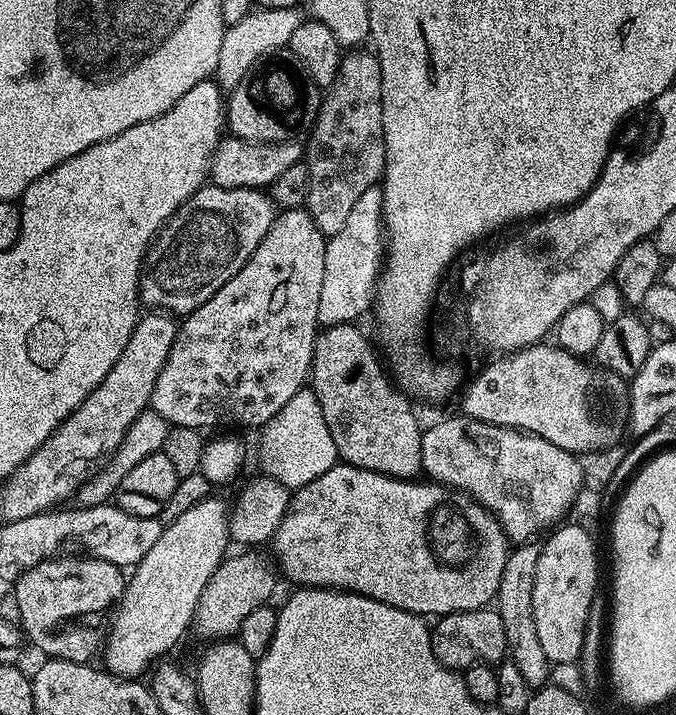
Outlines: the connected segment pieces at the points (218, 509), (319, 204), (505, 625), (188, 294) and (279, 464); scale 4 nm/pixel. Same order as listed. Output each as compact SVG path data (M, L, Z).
M209 498L190 506L186 514L175 517L163 525L163 532L150 552L131 569L124 585L124 594L115 609L116 621L110 624L103 649L103 667L114 676L140 678L157 660L167 657L168 652L192 625L198 598L210 574L229 551L227 503Z
M348 50L340 57L340 68L336 71L336 76L332 83L326 89L324 101L320 104L320 109L316 112L316 121L312 124L312 133L306 139L306 163L308 165L308 198L306 207L310 215L314 218L314 222L318 226L318 230L325 238L338 234L338 230L342 230L342 222L346 222L350 209L354 207L354 202L358 202L358 198L362 198L362 194L366 194L366 190L373 187L381 179L384 171L384 127L382 126L382 78L380 77L380 62L376 59L371 51L360 52L364 50Z
M520 542L509 551L506 566L502 570L502 582L496 591L494 610L502 620L502 630L508 643L507 655L516 664L529 689L535 690L549 683L550 665L538 642L538 630L534 630L534 574L541 545L536 542Z
M199 188L160 229L153 240L140 278L140 303L183 318L214 298L258 250L274 219L267 191L258 188Z
M305 386L274 414L269 424L263 425L260 436L260 464L263 475L273 476L290 490L306 486L306 482L314 482L326 470L338 463L334 438L330 438L330 430L326 430L326 418L322 418L322 406L318 406L318 398L311 387Z

